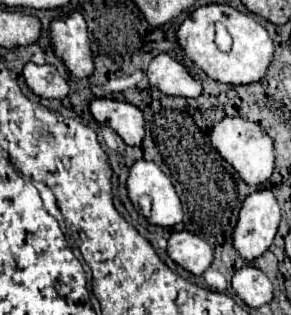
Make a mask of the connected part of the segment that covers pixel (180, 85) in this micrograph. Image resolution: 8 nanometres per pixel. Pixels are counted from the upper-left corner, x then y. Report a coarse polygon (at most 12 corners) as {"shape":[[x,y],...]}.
{"shape":[[168,53],[152,59],[150,85],[164,95],[200,97],[202,81]]}

